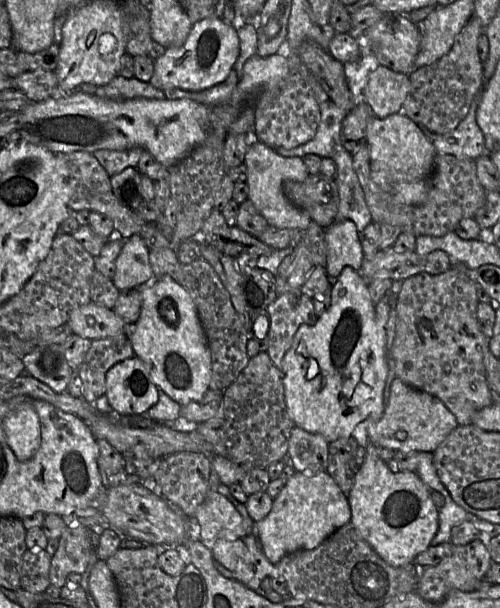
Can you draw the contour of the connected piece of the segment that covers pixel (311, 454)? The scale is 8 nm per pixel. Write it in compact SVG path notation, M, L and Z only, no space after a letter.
M294 426L291 430L287 455L297 472L318 473L326 471L329 442L320 434L314 434Z

